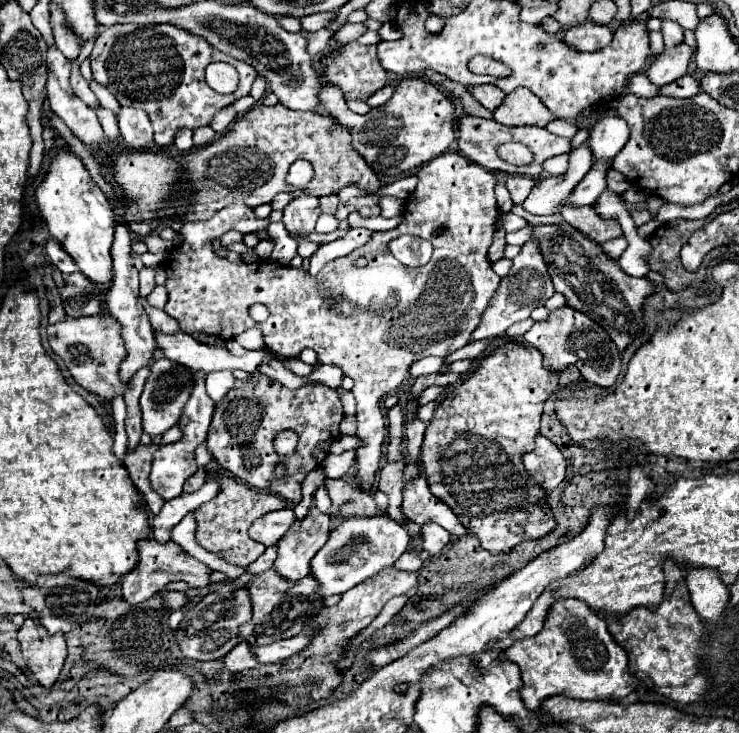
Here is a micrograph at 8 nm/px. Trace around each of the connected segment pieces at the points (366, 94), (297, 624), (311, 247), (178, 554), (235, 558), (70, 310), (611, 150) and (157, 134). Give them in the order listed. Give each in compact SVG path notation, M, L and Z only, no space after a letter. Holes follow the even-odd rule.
M350 42L322 58L324 78L340 78L346 100L366 102L386 84L386 70L376 58L376 46Z
M270 568L252 578L250 596L252 596L252 620L250 624L242 626L242 636L252 646L266 646L276 640L300 634L304 626L314 622L314 612L324 608L324 598L318 594L318 582L314 580L312 574L294 582L282 578L278 572L274 572L274 568Z
M298 196L298 200L292 200L286 208L284 208L284 226L286 230L296 238L298 242L298 254L302 258L310 258L314 254L314 250L318 249L318 245L308 240L308 234L314 230L314 224L320 216L320 208L318 208L318 196Z
M146 538L146 540L138 540L138 564L136 564L136 568L130 570L122 578L122 596L130 604L140 604L142 600L160 592L172 580L184 580L190 584L190 588L202 588L210 582L208 576L210 576L210 568L206 564L198 562L196 558L192 558L188 552L184 552L184 548L180 544L176 544L174 540L162 544L156 538Z
M208 472L206 480L218 482L220 492L212 502L206 502L206 504L198 506L196 510L192 510L196 524L198 524L196 526L196 542L202 548L218 554L226 562L240 566L240 568L246 568L266 550L264 544L260 544L248 536L248 528L252 526L252 522L256 518L260 518L272 510L286 508L286 500L282 500L274 494L262 494L258 490L252 490L246 484L236 482L234 478L224 476L220 472Z
M74 272L68 276L60 296L68 316L94 316L102 310L102 290L82 272Z
M602 116L590 128L588 146L594 158L614 158L628 142L628 124L620 116Z
M126 24L108 26L98 34L94 42L90 64L94 80L106 86L122 106L146 110L154 126L154 142L160 148L172 146L176 134L182 128L196 130L202 126L210 126L212 118L222 108L230 106L236 98L250 94L252 82L258 76L258 72L250 68L250 64L218 52L202 36L194 36L174 24L154 24L146 28ZM218 60L232 64L240 74L238 88L232 94L218 94L204 80L204 68L210 62Z

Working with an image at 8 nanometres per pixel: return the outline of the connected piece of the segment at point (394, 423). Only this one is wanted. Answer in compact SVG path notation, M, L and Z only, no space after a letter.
M392 406L388 410L388 432L390 432L390 442L394 446L402 442L402 424L404 424L404 414L400 406Z

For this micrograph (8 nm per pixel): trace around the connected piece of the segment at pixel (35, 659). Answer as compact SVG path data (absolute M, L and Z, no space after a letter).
M26 618L18 630L18 640L22 644L22 654L30 672L42 686L50 688L58 680L66 658L64 634L48 634L46 628L34 618Z

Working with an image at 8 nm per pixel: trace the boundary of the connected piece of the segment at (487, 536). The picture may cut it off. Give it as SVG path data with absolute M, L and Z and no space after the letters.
M518 342L498 346L490 356L482 356L478 360L478 368L464 378L464 410L460 410L458 416L434 416L426 428L422 464L430 490L450 506L466 530L470 530L488 552L508 552L518 542L542 538L550 528L554 528L554 518L550 516L550 508L544 500L546 494L522 468L520 454L534 450L542 402L546 402L560 386L572 382L558 374L560 372L550 372L542 366L542 354L532 346L522 346Z

